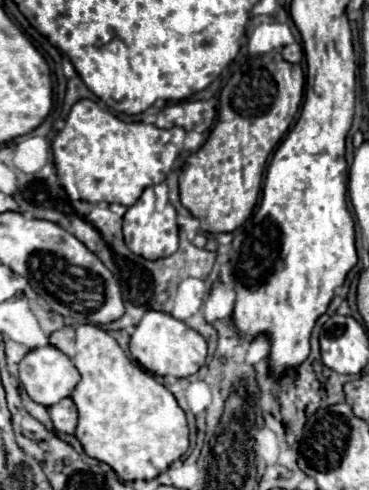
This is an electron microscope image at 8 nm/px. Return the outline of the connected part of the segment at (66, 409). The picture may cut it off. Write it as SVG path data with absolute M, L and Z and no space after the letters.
M64 398L58 404L50 406L50 416L52 416L52 424L56 432L66 432L66 434L74 434L76 424L78 424L78 410L72 402L72 398Z

